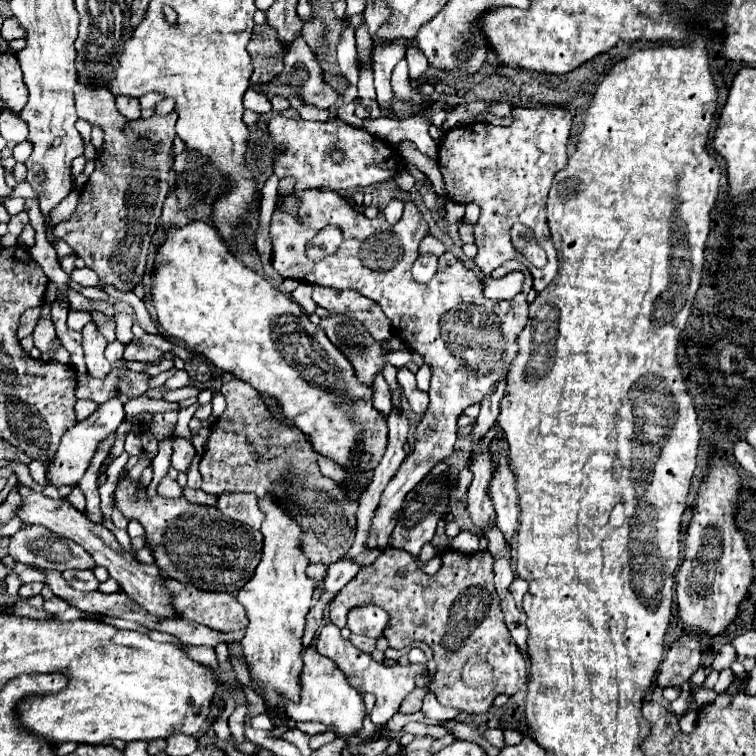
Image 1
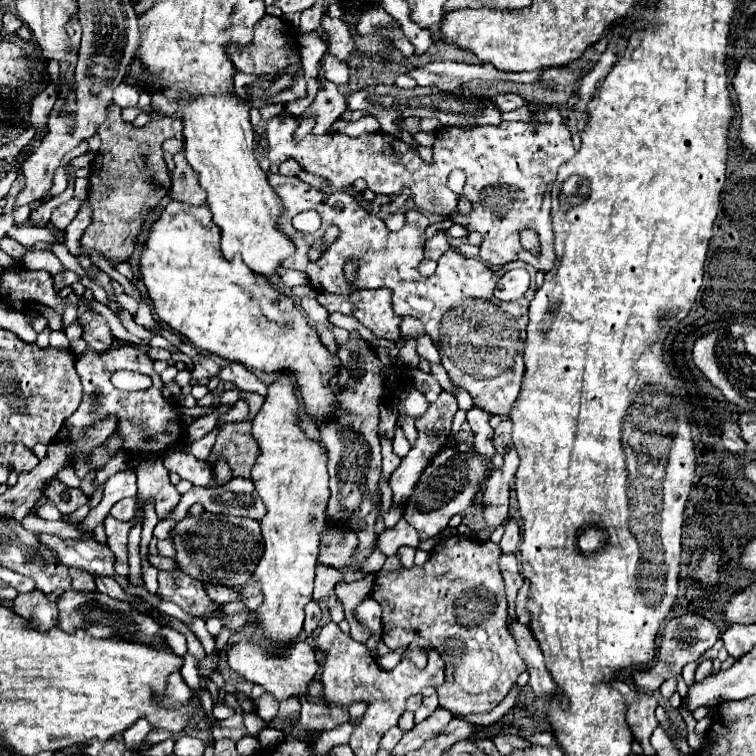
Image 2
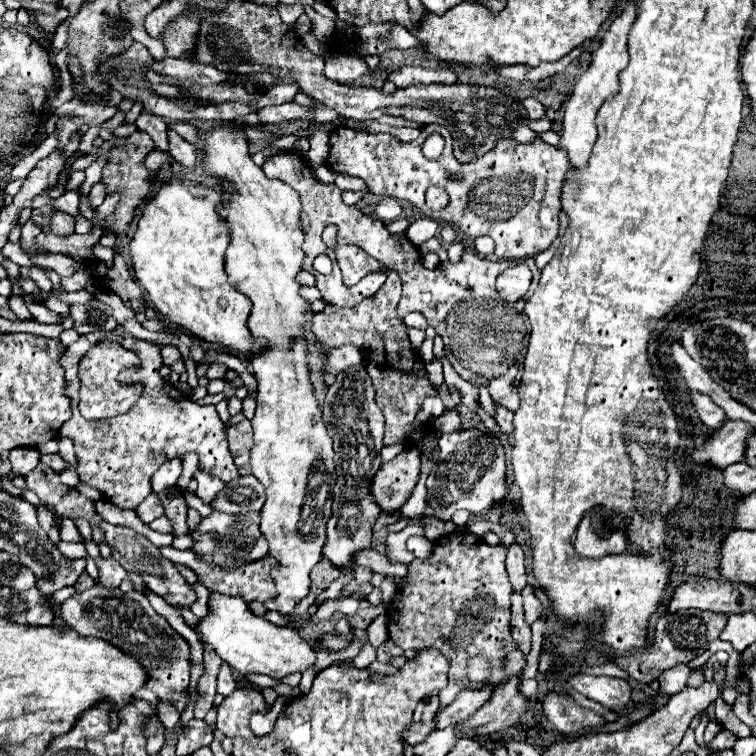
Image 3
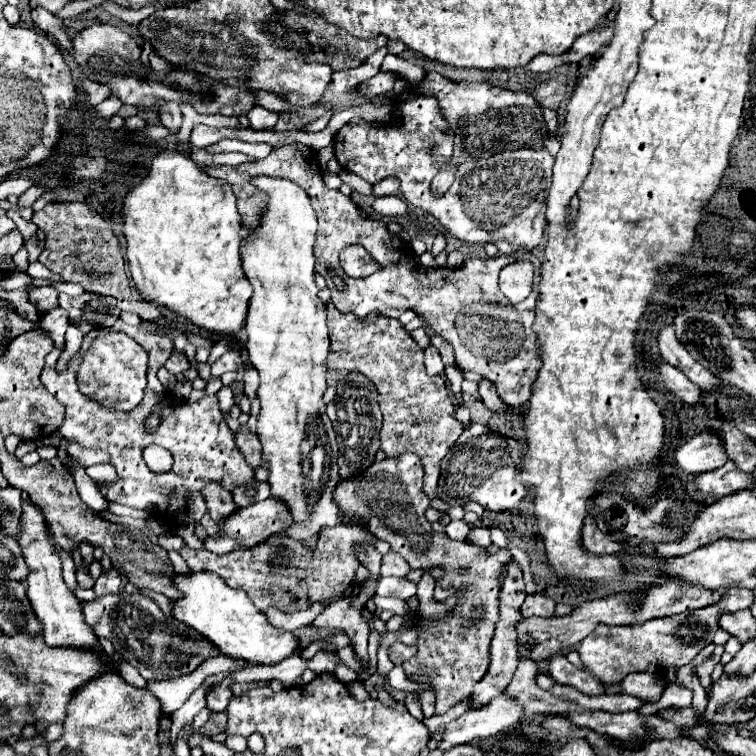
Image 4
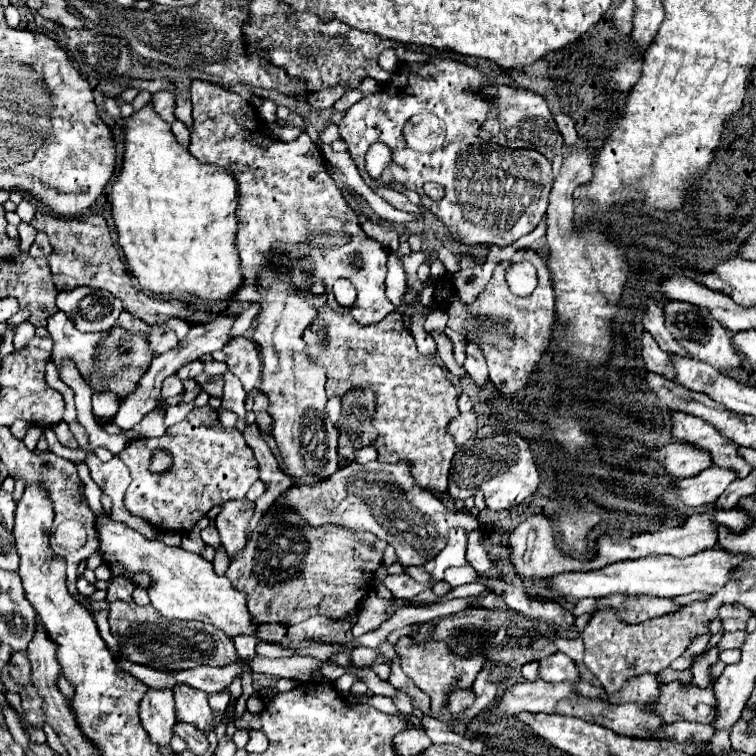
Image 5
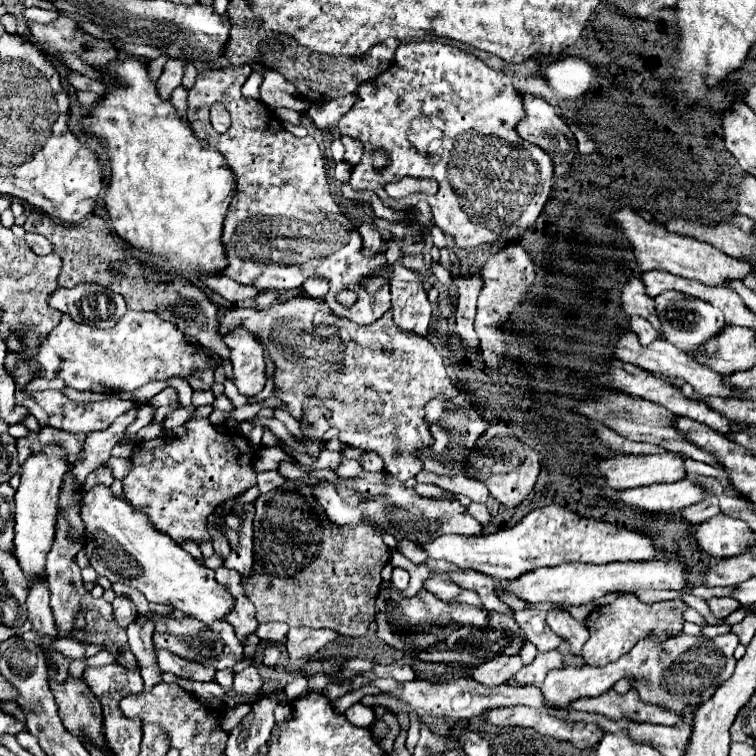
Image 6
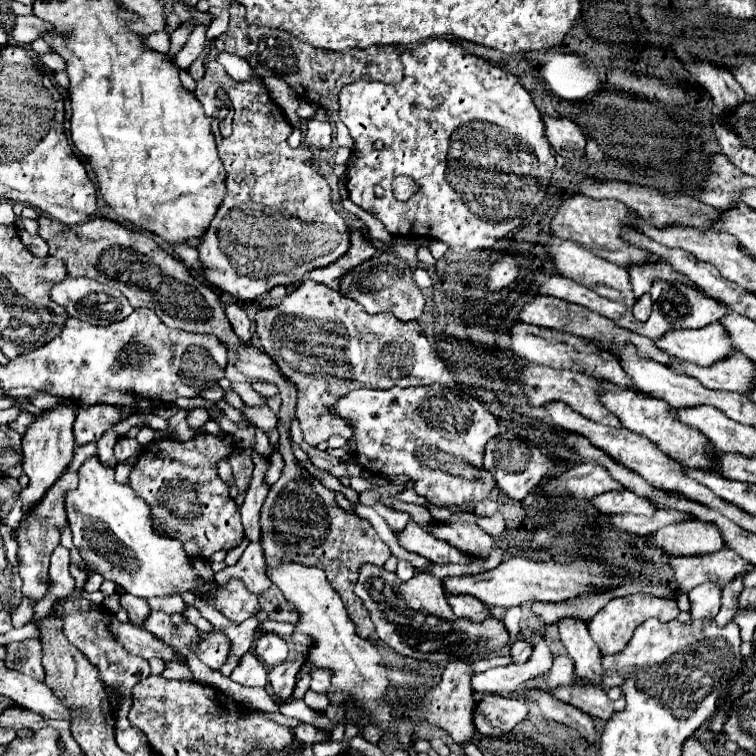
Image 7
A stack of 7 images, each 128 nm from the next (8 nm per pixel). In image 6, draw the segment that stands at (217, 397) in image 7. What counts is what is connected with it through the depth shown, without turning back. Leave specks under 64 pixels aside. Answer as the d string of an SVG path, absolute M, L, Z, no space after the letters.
M206 370L206 372L194 372L194 374L190 374L188 384L192 386L194 392L212 390L212 384L214 384L214 372L212 372L212 370Z

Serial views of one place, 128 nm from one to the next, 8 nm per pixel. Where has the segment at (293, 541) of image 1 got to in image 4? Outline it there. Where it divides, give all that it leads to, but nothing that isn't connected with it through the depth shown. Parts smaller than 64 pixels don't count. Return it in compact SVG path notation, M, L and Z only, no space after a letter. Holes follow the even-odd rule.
M256 176L252 184L270 198L258 230L250 234L250 242L240 248L244 274L254 288L246 316L246 350L250 364L260 374L258 398L262 408L256 432L262 442L262 460L270 468L268 484L272 496L284 500L296 520L286 534L312 546L324 526L336 526L340 522L340 510L332 496L306 488L306 478L302 478L300 442L306 438L308 428L324 428L328 444L336 456L336 434L322 400L326 390L330 340L326 306L318 300L318 286L314 282L316 214L310 206L308 194L304 194L292 180ZM278 460L280 468L286 470L278 470Z

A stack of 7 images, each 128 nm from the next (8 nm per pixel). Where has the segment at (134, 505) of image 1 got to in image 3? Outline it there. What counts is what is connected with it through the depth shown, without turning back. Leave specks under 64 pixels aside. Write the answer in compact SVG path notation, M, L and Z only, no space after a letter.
M214 510L208 518L202 520L196 532L192 532L196 544L192 546L194 552L206 556L208 562L220 568L236 568L240 564L252 562L256 558L266 556L268 540L260 532L260 512L246 512L246 514L222 514Z

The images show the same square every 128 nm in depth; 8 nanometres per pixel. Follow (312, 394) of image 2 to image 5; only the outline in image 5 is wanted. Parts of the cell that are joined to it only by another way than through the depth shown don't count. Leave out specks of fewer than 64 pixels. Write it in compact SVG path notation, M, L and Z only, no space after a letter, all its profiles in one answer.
M146 104L130 118L124 118L124 160L120 174L112 184L112 218L128 268L138 278L144 292L162 298L176 296L178 292L192 292L210 302L230 298L244 282L234 246L236 200L238 184L234 176L226 172L226 168L196 160L184 146L180 146L170 124L156 116L152 104Z

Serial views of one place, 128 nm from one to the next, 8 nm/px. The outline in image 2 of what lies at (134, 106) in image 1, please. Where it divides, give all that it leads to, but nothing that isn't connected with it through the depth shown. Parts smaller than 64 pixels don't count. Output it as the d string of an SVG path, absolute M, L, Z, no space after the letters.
M120 84L114 92L113 101L120 106L120 108L128 108L128 106L136 106L138 104L138 90L134 86L128 84Z

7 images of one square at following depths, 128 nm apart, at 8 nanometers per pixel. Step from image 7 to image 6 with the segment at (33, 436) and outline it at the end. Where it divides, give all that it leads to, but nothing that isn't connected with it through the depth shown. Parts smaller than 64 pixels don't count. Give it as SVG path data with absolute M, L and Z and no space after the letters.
M46 444L42 452L30 454L22 464L22 482L14 494L14 502L16 502L14 546L16 546L16 558L20 562L20 568L30 576L44 576L44 560L54 540L60 484L62 484L62 476L68 470L70 470L68 454L62 448L62 444Z

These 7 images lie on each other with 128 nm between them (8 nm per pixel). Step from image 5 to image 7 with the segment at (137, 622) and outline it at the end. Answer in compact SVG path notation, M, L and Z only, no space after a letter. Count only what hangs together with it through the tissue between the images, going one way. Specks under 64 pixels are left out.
M214 630L214 632L210 632L210 634L204 634L204 632L202 632L200 636L202 636L202 642L200 642L200 646L194 648L194 652L198 654L198 658L200 658L208 668L218 670L218 668L224 664L226 656L228 656L228 650L230 650L230 640L228 640L228 636L226 636L224 632L220 632L220 630Z

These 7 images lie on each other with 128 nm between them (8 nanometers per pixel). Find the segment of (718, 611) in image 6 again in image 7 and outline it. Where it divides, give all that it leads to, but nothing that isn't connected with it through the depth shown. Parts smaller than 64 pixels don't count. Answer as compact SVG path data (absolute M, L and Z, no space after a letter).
M700 584L688 592L690 598L690 616L696 618L714 618L720 608L720 586L718 584Z

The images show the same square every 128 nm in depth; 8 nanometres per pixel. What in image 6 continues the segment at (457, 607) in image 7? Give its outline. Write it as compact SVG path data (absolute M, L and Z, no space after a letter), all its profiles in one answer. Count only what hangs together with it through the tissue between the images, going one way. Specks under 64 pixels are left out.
M442 572L430 576L428 582L424 582L424 588L430 590L432 594L436 594L442 602L452 602L452 600L462 592L462 588L460 588L458 584L450 582L448 576L442 574Z

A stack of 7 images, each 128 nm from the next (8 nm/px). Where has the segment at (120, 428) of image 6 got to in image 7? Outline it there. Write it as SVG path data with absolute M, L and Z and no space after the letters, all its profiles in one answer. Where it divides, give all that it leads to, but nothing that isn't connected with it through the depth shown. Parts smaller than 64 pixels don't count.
M84 444L84 446L78 446L74 450L74 460L72 464L68 466L66 474L60 476L60 480L56 480L56 484L44 494L44 500L40 500L36 506L32 506L26 516L22 518L22 522L18 524L16 532L14 532L14 538L18 542L18 570L20 570L20 578L24 582L22 586L22 594L30 596L30 598L44 598L48 586L46 586L46 580L48 580L48 568L50 568L50 554L52 550L58 546L60 542L60 530L68 524L66 520L66 510L64 510L64 494L72 488L76 488L76 480L78 480L78 468L80 464L88 458L88 456L94 456L96 454L96 444Z

